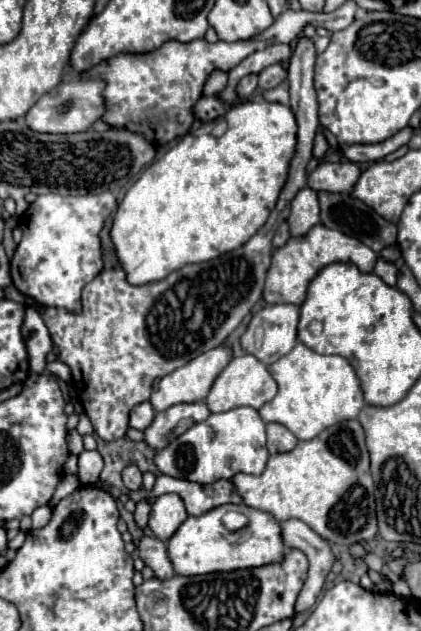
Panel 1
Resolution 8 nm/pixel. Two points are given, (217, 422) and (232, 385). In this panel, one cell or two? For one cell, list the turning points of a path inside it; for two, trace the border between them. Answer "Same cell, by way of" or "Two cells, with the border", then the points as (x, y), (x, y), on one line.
Two cells, with the border (211, 413), (223, 413), (243, 406), (251, 407), (258, 410)

